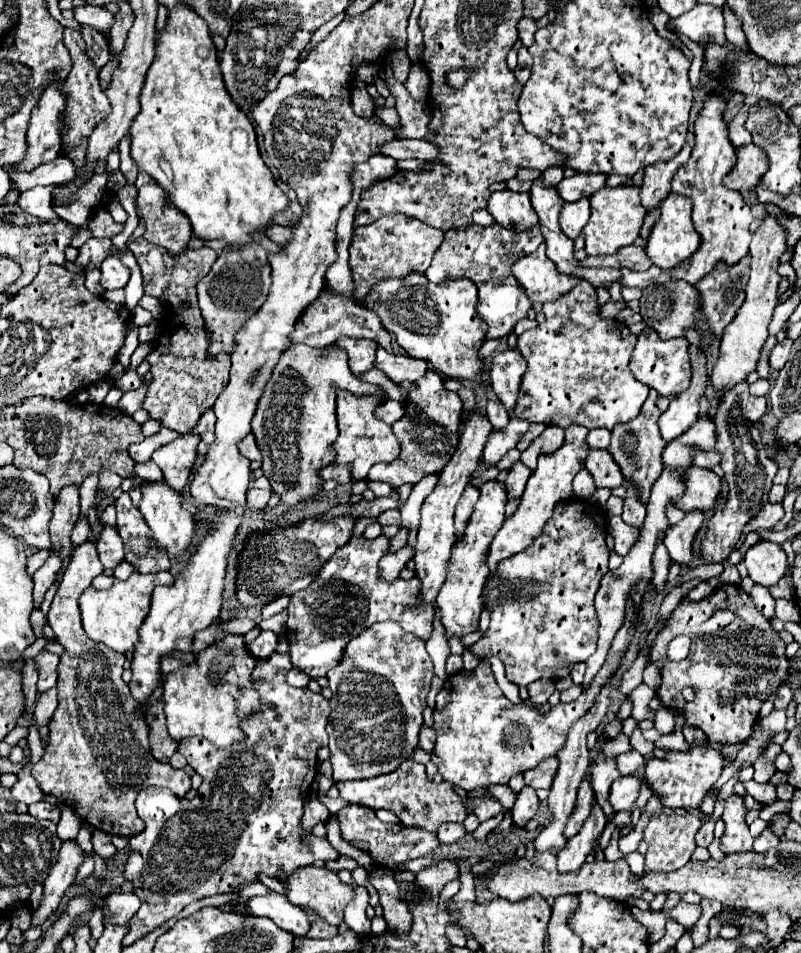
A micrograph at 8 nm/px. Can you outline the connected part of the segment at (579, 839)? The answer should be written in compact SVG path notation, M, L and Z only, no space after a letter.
M596 805L592 807L592 815L588 817L580 833L568 839L566 849L558 853L558 869L562 873L578 871L586 863L586 857L596 847L596 839L600 837L604 827L606 827L606 815L604 811L600 811L600 805Z

